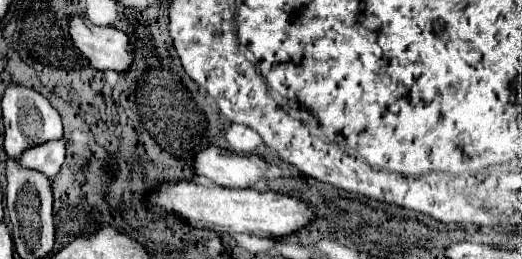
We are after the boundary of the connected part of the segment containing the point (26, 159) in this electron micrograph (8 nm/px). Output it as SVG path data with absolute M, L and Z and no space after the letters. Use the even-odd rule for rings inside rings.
M47 141L47 145L35 145L33 149L25 149L21 155L21 165L29 169L37 169L47 177L55 177L65 161L65 141Z

